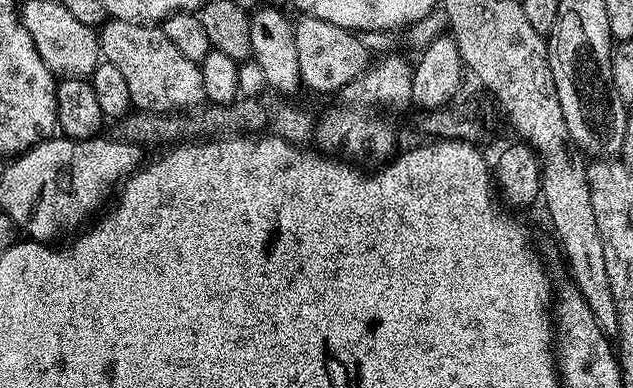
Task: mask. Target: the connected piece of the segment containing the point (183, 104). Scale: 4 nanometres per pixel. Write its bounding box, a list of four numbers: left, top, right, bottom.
[98,17,206,113]

